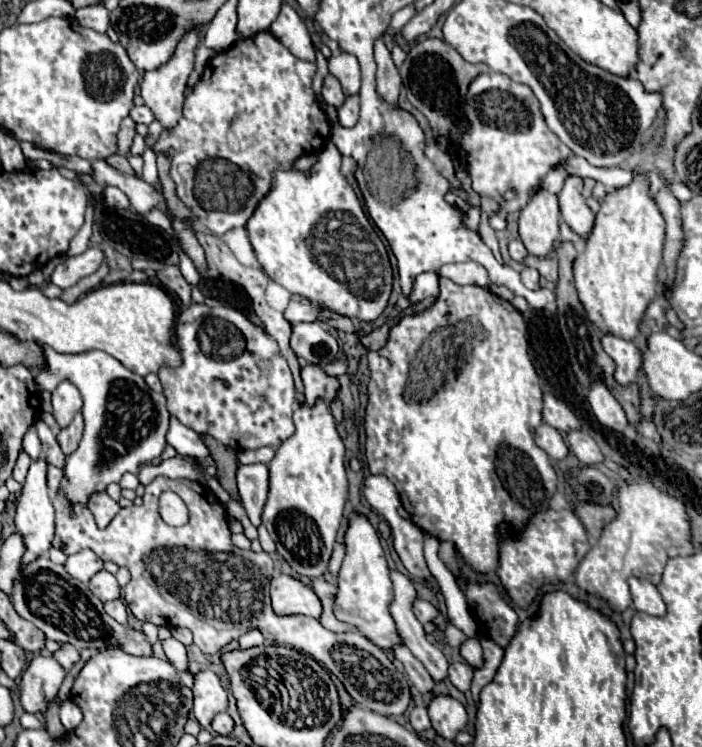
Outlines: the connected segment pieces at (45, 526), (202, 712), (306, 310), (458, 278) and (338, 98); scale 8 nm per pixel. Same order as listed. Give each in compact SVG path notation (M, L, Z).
M38 458L30 464L26 482L22 486L22 496L18 498L18 510L16 510L16 528L24 536L26 542L26 554L22 558L22 564L28 564L36 560L38 556L46 554L50 550L50 542L54 538L56 530L56 520L54 520L54 506L48 498L48 488L46 488L46 470L48 462L44 458Z
M202 670L194 676L196 676L194 686L192 686L194 716L204 728L210 730L210 722L212 722L214 714L228 708L228 694L220 686L220 680L218 680L216 672Z
M294 298L288 308L284 310L284 316L290 324L298 324L298 322L314 322L320 316L322 306L304 298Z
M476 262L446 264L440 270L440 274L450 278L450 280L454 280L456 284L478 284L478 286L488 284L488 272L484 272L484 266L476 264Z
M328 74L326 78L324 78L324 86L322 86L322 98L326 100L326 104L330 104L330 106L334 106L334 108L340 108L342 104L344 104L344 92L342 92L342 86L340 86L340 82L332 76L332 74Z

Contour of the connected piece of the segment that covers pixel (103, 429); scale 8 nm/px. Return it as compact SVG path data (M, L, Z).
M40 344L48 368L36 374L36 384L52 392L56 384L70 380L84 400L84 436L74 454L66 456L64 492L72 502L88 502L92 492L106 490L110 482L118 482L124 472L138 474L138 466L158 458L166 446L168 410L164 394L148 388L142 376L126 370L116 358L106 352L90 350L82 354L60 354L46 344Z

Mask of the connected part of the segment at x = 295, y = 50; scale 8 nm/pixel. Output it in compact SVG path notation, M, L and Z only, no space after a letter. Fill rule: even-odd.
M282 6L280 16L272 22L270 30L276 34L276 38L298 58L302 60L312 60L316 62L314 56L314 48L312 48L312 40L310 34L302 22L302 18L288 6Z

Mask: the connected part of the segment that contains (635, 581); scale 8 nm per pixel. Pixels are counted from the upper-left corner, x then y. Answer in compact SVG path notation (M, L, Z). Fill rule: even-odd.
M630 578L630 592L632 592L632 602L636 610L652 614L652 616L664 616L666 614L666 604L658 592L658 588L644 580L644 578Z

